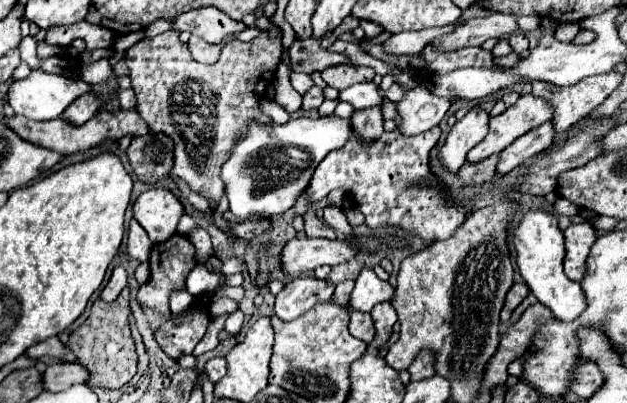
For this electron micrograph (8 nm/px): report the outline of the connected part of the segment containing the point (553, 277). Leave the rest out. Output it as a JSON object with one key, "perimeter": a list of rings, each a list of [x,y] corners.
{"perimeter":[[[529,209],[519,225],[513,231],[513,247],[517,251],[517,267],[525,283],[537,301],[551,309],[551,313],[559,321],[575,321],[581,311],[587,307],[581,285],[571,281],[563,273],[563,257],[565,257],[565,239],[559,229],[559,221],[553,213],[545,213],[541,209]]]}

